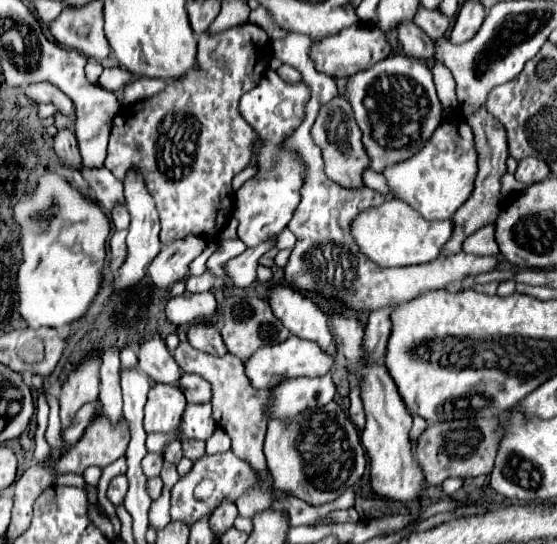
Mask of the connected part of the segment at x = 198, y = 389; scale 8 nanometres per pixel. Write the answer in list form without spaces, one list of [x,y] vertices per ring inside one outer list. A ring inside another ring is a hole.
[[[184,373],[180,379],[180,391],[186,395],[188,403],[196,403],[196,401],[210,401],[212,399],[212,389],[208,385],[208,381],[204,381],[198,375],[188,375]]]

